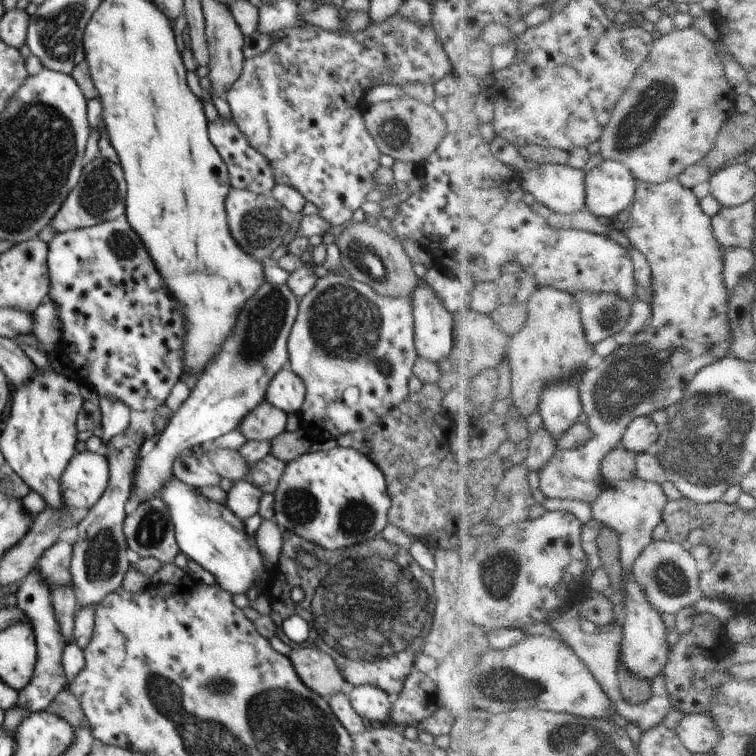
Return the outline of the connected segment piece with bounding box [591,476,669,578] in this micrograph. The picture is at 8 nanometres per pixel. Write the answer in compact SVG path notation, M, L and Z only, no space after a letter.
M642 477L616 482L594 502L592 506L593 520L610 526L620 534L621 550L618 557L622 561L625 578L635 577L634 567L642 553L654 542L656 528L662 524L665 508L669 506L668 494L659 482L647 481Z

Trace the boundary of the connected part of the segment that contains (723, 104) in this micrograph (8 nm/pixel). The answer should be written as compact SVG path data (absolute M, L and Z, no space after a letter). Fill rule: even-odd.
M694 26L675 28L671 33L660 36L654 45L653 54L637 72L633 87L626 92L620 106L617 106L617 114L600 140L600 152L604 160L624 162L633 169L640 181L652 184L678 179L688 168L703 162L717 143L726 121L737 112L739 96L730 84L719 53L717 42L710 40Z

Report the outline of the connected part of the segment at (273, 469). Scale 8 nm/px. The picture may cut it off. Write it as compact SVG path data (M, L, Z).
M269 454L264 456L262 460L251 464L248 474L243 479L252 482L264 493L273 493L278 488L284 470L286 470L286 463Z

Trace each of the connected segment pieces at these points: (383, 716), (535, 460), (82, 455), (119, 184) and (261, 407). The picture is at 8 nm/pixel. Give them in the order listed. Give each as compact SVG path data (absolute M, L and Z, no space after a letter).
M355 686L349 699L352 708L370 725L384 725L390 719L388 694L377 686Z
M545 426L531 435L526 446L529 450L526 463L532 472L538 472L539 474L550 466L554 455L560 452L554 434L550 430L546 430Z
M92 451L77 452L62 473L60 488L65 508L80 522L100 500L109 485L106 457Z
M98 156L85 164L80 182L70 191L62 208L52 219L51 225L56 232L68 232L118 220L125 216L127 184L119 164Z
M264 399L240 423L239 431L247 441L272 440L286 428L287 413Z

